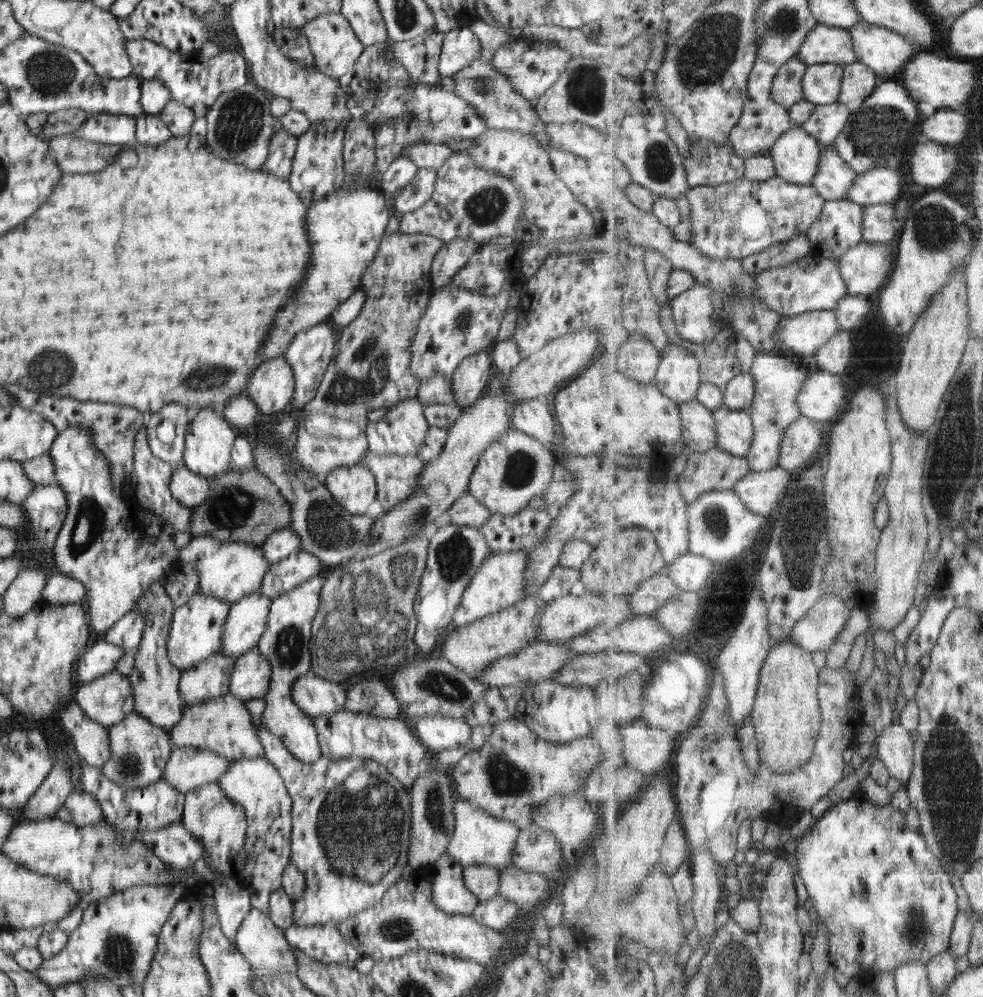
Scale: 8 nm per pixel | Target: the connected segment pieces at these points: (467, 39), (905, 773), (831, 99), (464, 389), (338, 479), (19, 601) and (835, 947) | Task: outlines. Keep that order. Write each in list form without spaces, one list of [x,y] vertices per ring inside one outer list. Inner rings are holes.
[[[469,26],[446,32],[439,56],[441,76],[454,76],[480,55],[479,38]]]
[[[894,722],[879,737],[880,758],[888,765],[891,774],[909,785],[916,767],[916,740],[912,731],[902,723]]]
[[[836,63],[815,64],[805,78],[806,96],[817,105],[836,104],[843,95],[845,65]]]
[[[491,348],[480,349],[467,356],[452,374],[450,388],[458,406],[465,409],[483,397],[482,391],[488,384],[493,366]]]
[[[360,464],[341,466],[326,475],[325,485],[344,511],[364,515],[377,508],[375,476]]]
[[[38,566],[23,567],[3,597],[3,612],[13,617],[24,616],[43,596],[48,576]]]
[[[854,796],[828,809],[823,817],[815,821],[812,828],[806,833],[801,840],[800,850],[797,858],[799,859],[799,872],[806,882],[808,892],[812,898],[812,902],[822,919],[829,926],[831,932],[831,954],[834,965],[842,970],[842,972],[850,979],[871,972],[874,974],[877,970],[887,970],[896,974],[897,970],[909,960],[923,960],[926,964],[930,964],[937,956],[948,952],[953,948],[953,934],[960,916],[960,896],[958,890],[954,886],[954,880],[932,851],[927,836],[924,836],[920,830],[910,828],[908,824],[908,814],[899,810],[896,806],[872,804],[869,800],[854,800]]]

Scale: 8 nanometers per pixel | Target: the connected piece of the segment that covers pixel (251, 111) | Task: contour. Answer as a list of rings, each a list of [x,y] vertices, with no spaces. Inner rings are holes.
[[[252,80],[242,88],[223,92],[205,114],[207,143],[212,152],[250,170],[262,169],[268,156],[269,140],[278,128],[278,122],[271,113],[271,99],[272,96]]]

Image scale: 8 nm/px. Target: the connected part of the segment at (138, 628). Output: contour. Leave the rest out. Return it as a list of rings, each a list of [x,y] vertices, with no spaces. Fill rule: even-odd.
[[[128,611],[102,634],[101,639],[122,647],[126,652],[140,644],[144,629],[145,616],[138,611]]]

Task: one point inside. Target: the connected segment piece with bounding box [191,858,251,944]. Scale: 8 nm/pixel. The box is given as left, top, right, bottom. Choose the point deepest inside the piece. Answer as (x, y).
(232, 903)

